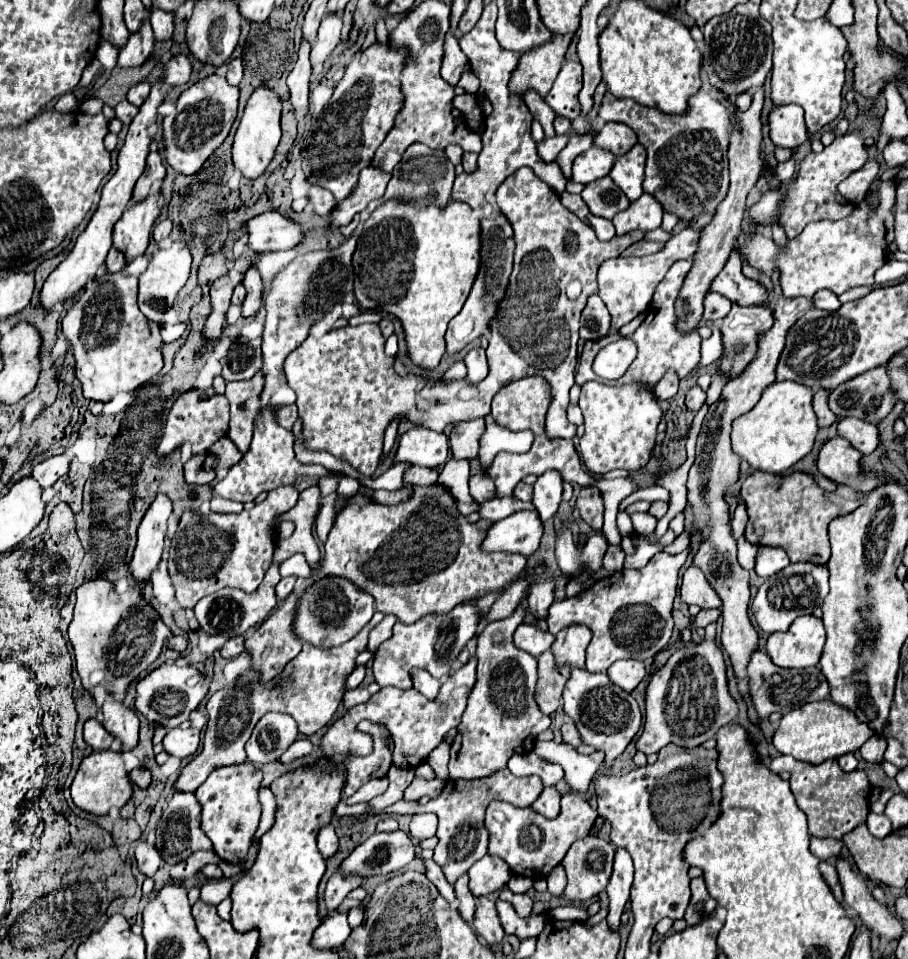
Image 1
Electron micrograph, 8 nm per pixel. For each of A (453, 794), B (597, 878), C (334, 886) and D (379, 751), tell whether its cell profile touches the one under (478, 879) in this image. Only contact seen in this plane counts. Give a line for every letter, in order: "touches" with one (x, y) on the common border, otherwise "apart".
A: touches (475, 862)
B: apart
C: apart
D: apart

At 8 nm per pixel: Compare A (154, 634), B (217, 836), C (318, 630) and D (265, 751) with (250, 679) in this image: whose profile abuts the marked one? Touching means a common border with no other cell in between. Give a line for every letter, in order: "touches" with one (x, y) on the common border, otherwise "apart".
A: apart
B: touches (218, 767)
C: touches (342, 643)
D: touches (261, 717)

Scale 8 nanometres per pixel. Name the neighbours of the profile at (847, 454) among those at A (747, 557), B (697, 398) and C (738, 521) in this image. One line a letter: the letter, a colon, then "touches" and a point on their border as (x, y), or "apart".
A: apart
B: apart
C: apart

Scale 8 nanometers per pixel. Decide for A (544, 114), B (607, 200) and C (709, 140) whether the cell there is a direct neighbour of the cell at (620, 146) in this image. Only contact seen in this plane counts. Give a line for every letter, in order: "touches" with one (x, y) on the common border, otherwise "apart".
A: apart
B: apart
C: touches (627, 125)

